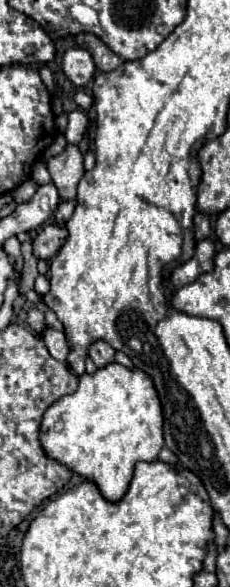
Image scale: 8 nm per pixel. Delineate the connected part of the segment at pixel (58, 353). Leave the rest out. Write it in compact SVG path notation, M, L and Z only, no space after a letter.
M46 328L46 330L42 332L42 340L46 342L48 352L50 352L56 360L66 360L70 348L68 348L68 340L66 340L66 334L64 334L64 332Z

